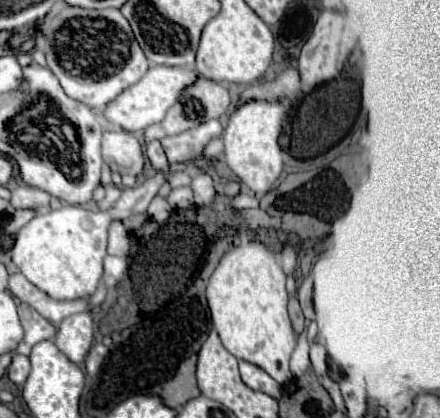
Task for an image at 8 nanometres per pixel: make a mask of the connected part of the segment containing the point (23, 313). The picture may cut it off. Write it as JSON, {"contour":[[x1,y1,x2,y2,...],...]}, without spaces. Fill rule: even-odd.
{"contour":[[21,304,19,306,19,318,21,318,21,324,23,324,23,330,25,330,25,336,23,340,19,342,17,346,17,354,23,354,23,356,29,356,31,354,31,348,37,344,37,342,43,342,43,340,53,340,55,336,55,326,45,320,41,314,37,314,31,306,27,304]]}

